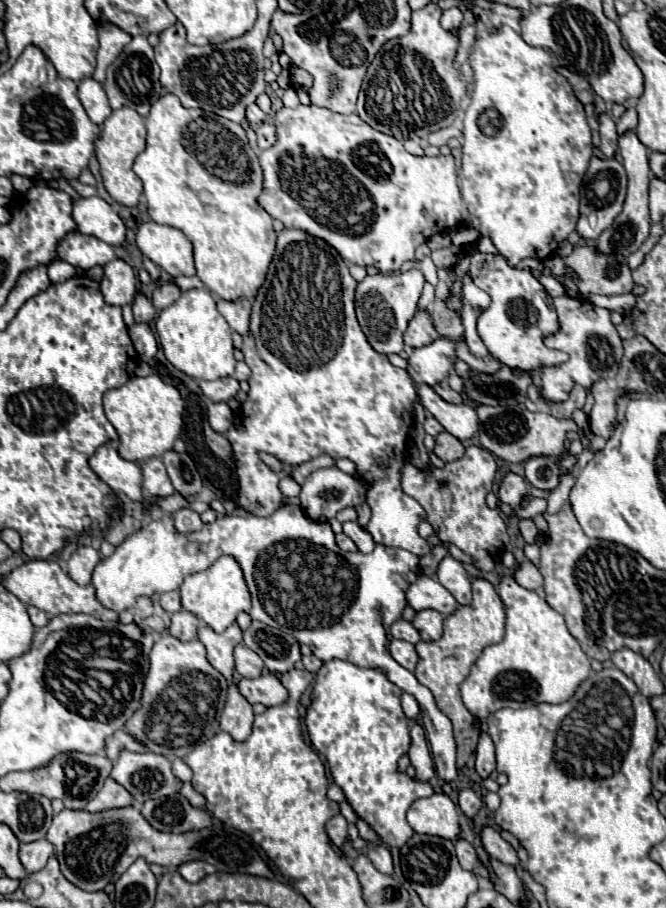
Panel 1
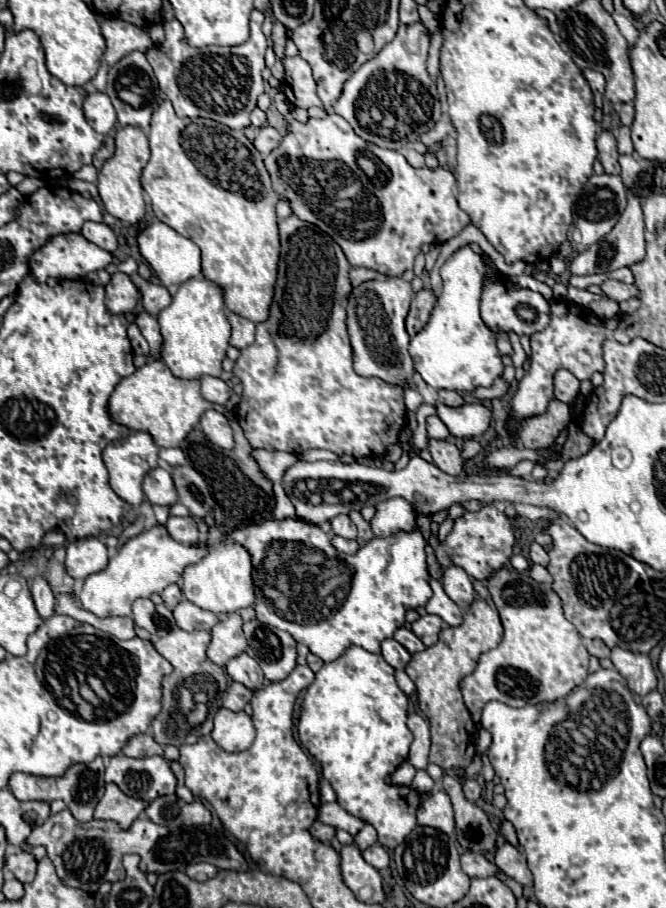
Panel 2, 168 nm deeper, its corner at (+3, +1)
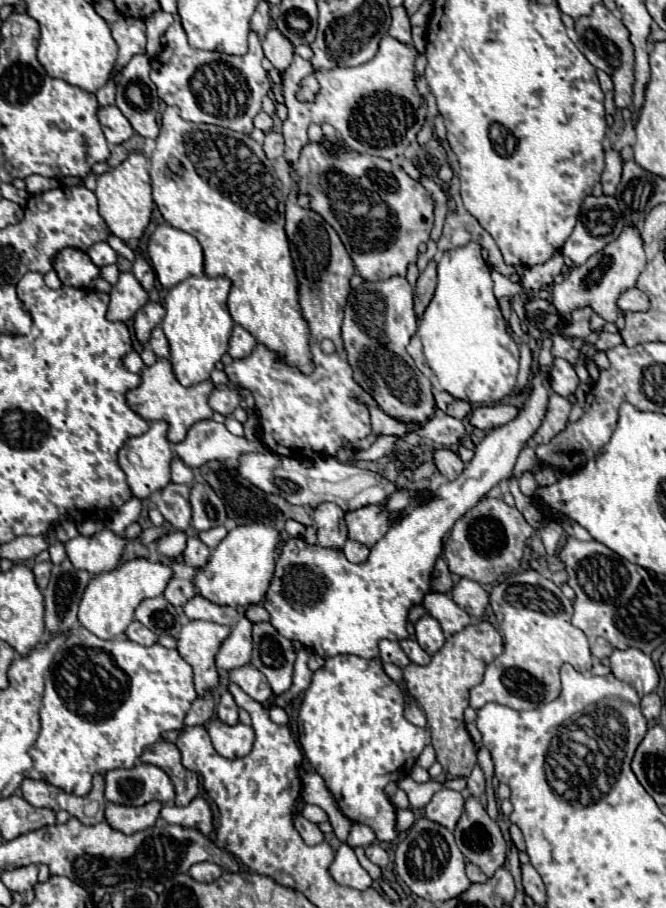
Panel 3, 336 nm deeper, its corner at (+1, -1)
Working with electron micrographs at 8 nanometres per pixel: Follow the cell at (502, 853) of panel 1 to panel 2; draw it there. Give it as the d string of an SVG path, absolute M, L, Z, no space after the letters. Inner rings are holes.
M505 842L503 846L497 848L495 864L497 864L499 870L503 870L507 876L511 876L521 886L531 886L533 884L533 876L527 868L525 856L519 854L519 850L515 846L511 846L509 842Z

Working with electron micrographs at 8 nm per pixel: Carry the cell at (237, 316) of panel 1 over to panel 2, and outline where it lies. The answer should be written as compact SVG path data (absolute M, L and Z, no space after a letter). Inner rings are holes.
M227 310L227 320L231 324L231 340L229 344L235 348L247 348L249 344L253 344L255 340L255 324L233 314L231 310Z

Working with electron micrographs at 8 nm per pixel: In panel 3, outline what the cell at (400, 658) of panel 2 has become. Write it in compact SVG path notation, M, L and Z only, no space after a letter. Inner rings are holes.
M381 640L379 642L379 650L381 650L381 660L383 662L389 662L389 664L395 664L399 668L405 668L411 660L407 658L407 654L401 650L399 642L391 642L391 640Z

